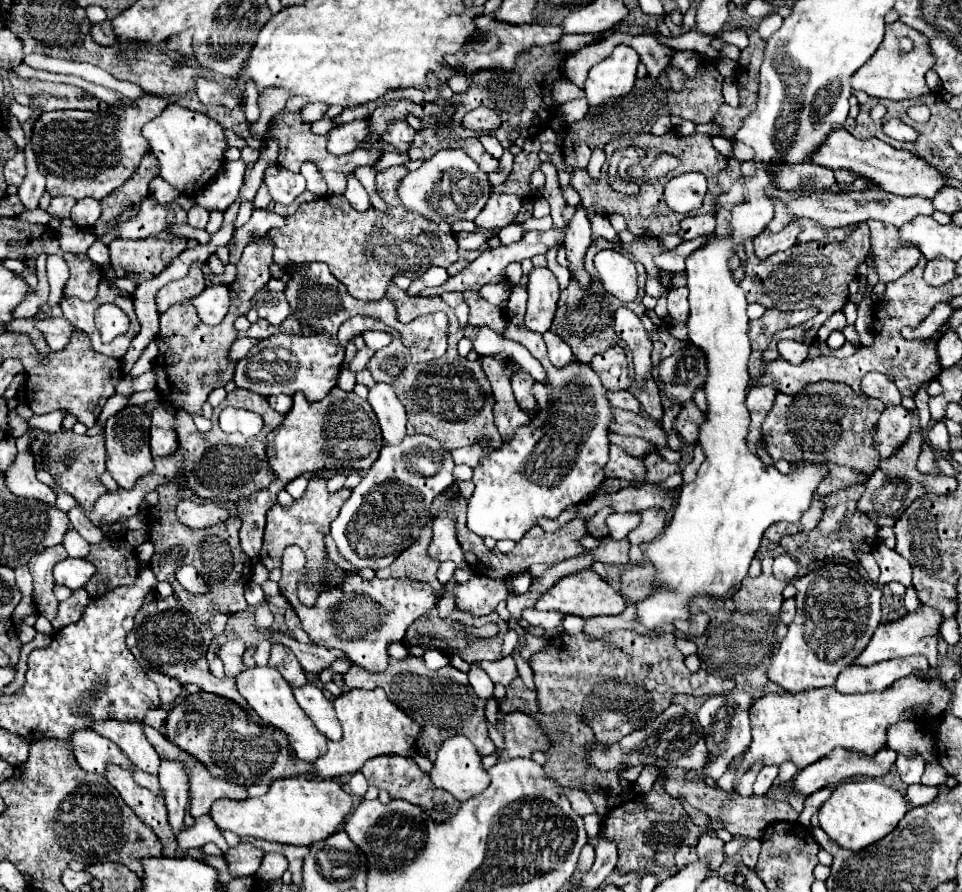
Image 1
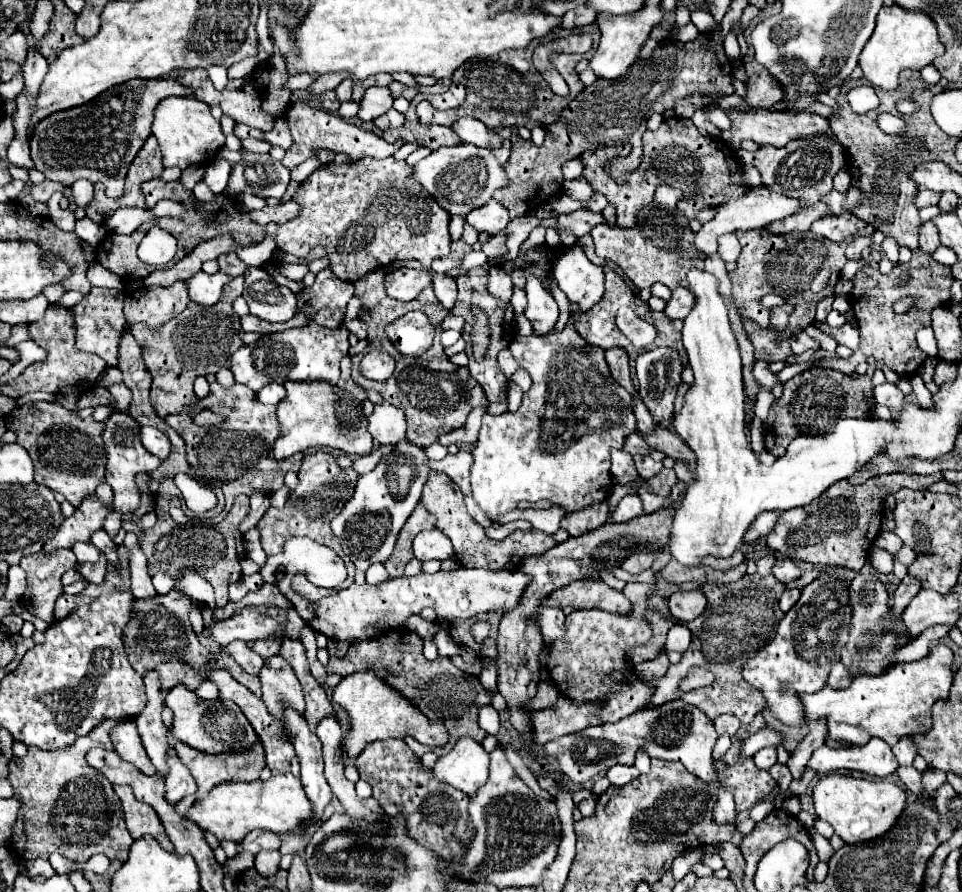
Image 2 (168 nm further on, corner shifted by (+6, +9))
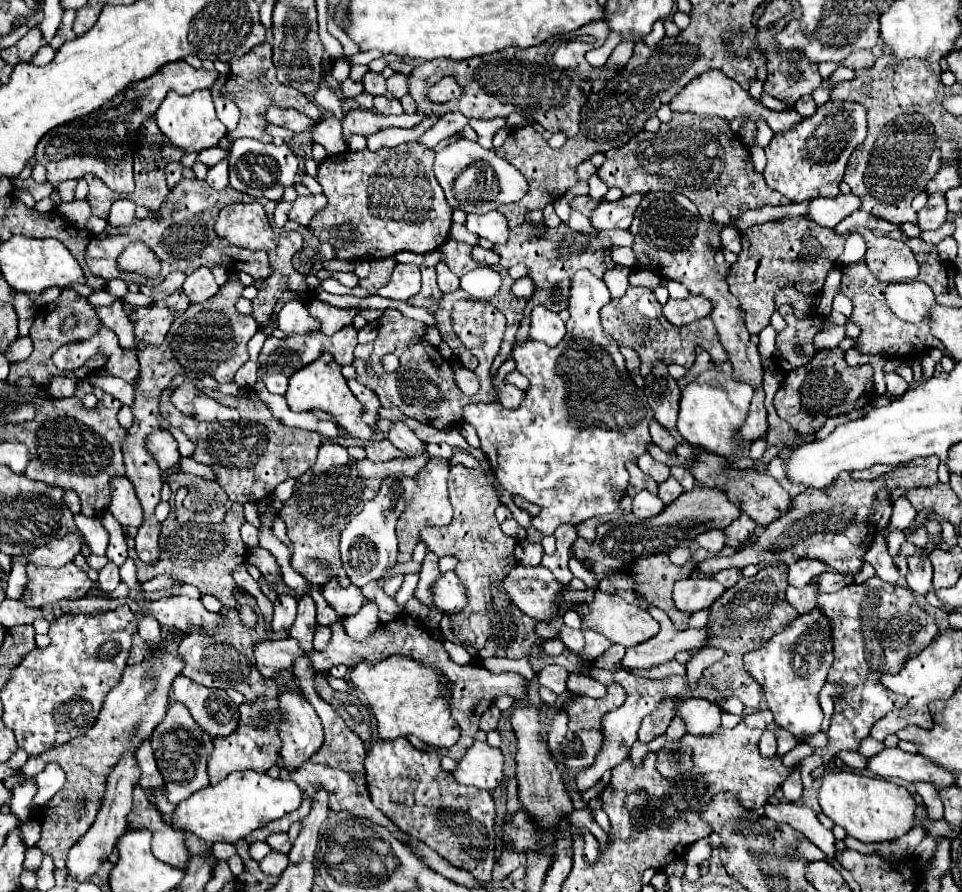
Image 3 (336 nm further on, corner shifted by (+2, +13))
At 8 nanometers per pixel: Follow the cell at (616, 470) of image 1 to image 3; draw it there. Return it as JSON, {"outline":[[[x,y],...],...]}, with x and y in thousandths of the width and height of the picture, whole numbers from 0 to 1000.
{"outline":[[[659,517],[653,519],[651,524],[653,524],[653,530],[655,530],[655,544],[653,544],[653,550],[651,550],[651,553],[653,553],[655,557],[659,557],[659,555],[665,553],[665,550],[676,550],[676,553],[680,553],[680,555],[684,553],[682,539],[680,539],[678,535],[669,533]]]}

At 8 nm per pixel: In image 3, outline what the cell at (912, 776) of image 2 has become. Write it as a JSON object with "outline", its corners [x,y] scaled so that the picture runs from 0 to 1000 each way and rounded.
{"outline":[[[952,878],[952,889],[960,896],[960,900],[965,905],[965,916],[971,920],[977,920],[979,911],[981,911],[981,902],[979,902],[975,887],[971,887],[971,882],[967,882],[965,878]]]}

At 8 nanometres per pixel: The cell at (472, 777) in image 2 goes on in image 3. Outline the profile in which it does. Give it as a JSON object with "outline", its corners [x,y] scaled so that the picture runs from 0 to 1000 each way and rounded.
{"outline":[[[493,833],[476,855],[472,871],[480,880],[514,887],[524,871],[524,846],[507,833]]]}

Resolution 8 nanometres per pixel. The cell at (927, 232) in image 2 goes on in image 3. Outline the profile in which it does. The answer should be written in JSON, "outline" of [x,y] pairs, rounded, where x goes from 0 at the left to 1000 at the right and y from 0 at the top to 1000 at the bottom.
{"outline":[[[979,216],[965,219],[965,228],[954,237],[954,252],[958,259],[975,257],[983,248],[983,223]]]}

